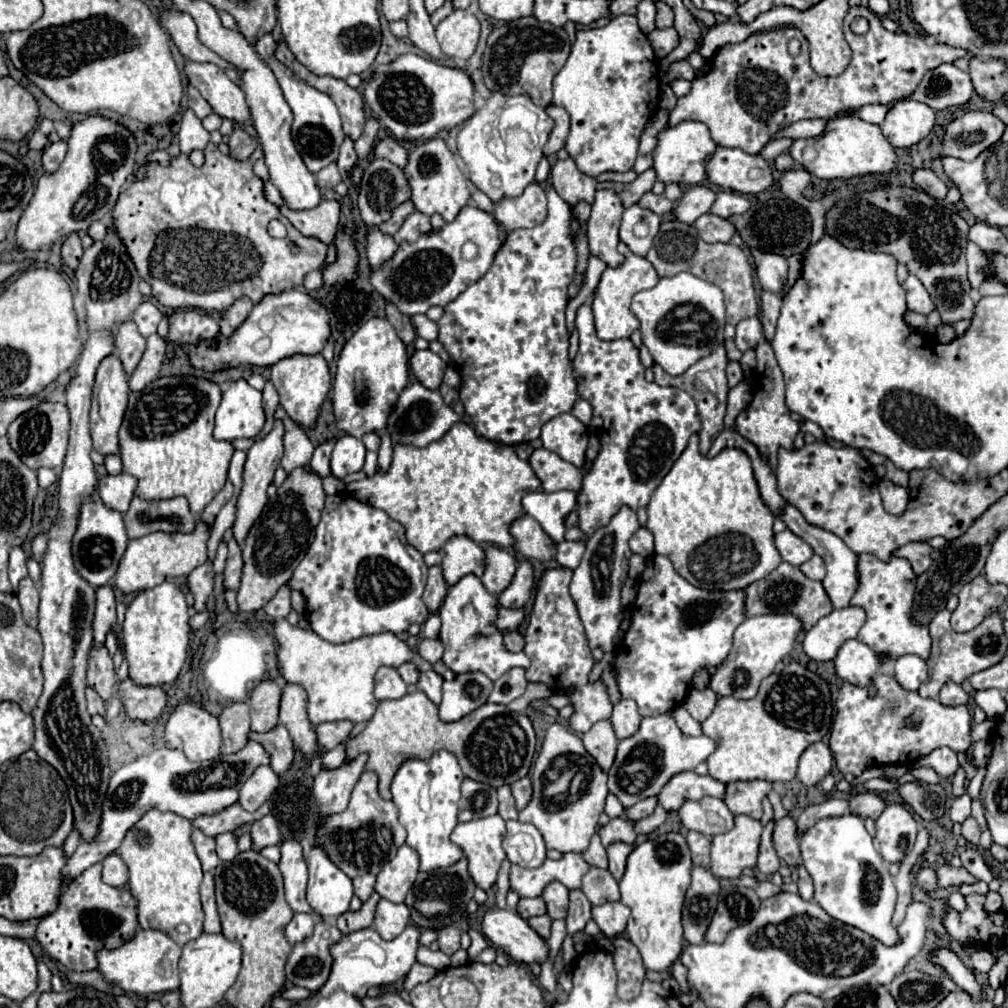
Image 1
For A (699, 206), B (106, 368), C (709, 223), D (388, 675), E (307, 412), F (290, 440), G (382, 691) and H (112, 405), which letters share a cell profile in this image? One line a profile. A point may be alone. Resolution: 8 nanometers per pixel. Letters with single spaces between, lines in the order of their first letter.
A
B H
C
D G
E
F

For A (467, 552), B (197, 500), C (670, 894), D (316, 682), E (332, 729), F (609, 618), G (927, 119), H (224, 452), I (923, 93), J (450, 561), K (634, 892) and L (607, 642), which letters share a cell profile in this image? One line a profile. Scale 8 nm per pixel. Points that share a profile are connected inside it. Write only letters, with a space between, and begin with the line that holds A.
A J
B H
C K
D
E
F L
G
I

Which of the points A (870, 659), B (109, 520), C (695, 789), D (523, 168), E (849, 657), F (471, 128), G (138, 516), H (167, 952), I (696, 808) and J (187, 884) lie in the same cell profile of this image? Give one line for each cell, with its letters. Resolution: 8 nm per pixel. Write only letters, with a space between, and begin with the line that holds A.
A E
B
C
D F
G
H
I
J

